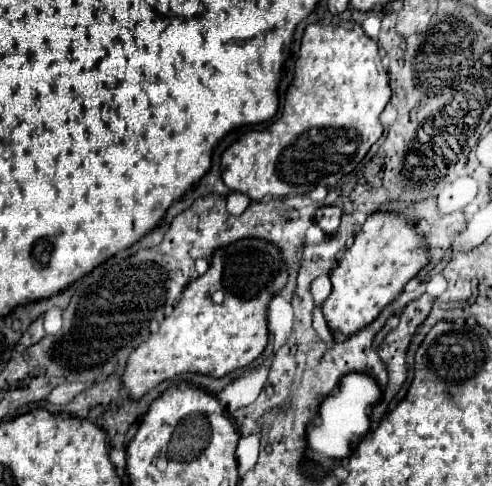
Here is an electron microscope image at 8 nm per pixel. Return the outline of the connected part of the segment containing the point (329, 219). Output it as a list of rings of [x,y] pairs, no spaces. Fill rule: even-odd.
[[[322,206],[316,212],[316,224],[326,232],[326,234],[334,234],[340,226],[340,218],[342,218],[342,210],[338,206]]]

